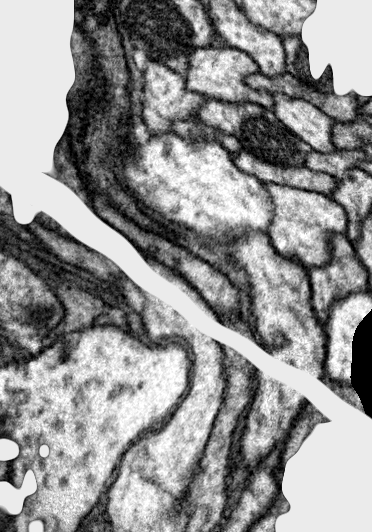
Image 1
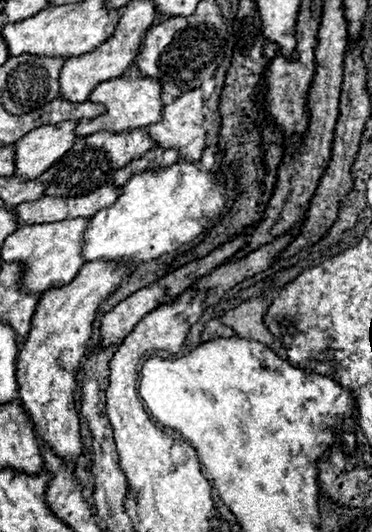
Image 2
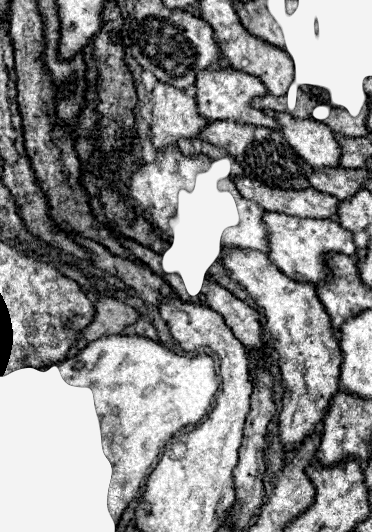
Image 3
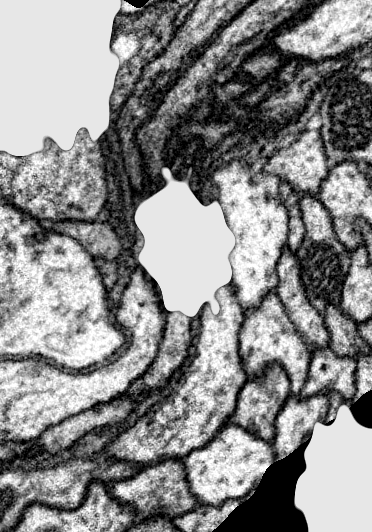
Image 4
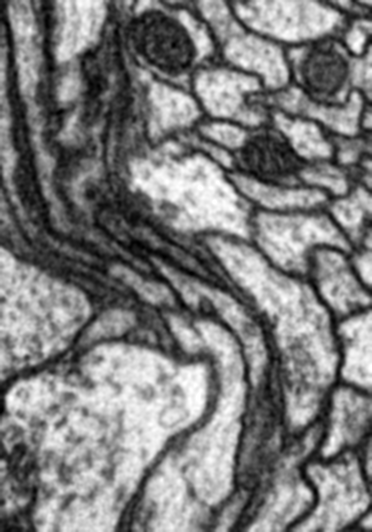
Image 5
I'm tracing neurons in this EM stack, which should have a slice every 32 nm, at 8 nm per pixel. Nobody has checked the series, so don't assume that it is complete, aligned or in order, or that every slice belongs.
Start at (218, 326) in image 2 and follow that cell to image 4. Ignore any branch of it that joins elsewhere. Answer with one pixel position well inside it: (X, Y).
(108, 270)

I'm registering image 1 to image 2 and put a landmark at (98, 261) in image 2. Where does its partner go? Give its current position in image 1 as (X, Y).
(250, 228)

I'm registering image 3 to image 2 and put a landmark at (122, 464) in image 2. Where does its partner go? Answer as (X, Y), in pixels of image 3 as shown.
(235, 459)

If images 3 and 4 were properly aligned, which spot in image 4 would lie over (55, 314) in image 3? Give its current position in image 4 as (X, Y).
(70, 189)

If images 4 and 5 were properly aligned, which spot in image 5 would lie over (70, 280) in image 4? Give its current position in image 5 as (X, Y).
(129, 368)

